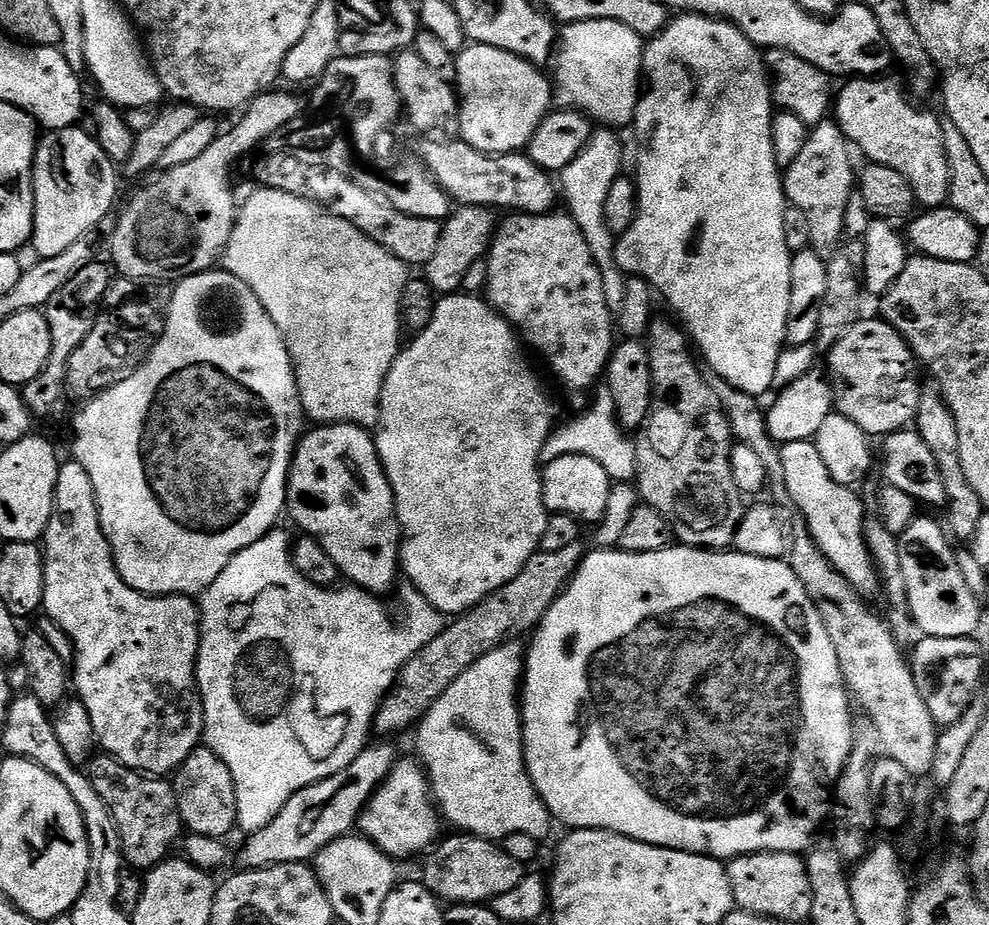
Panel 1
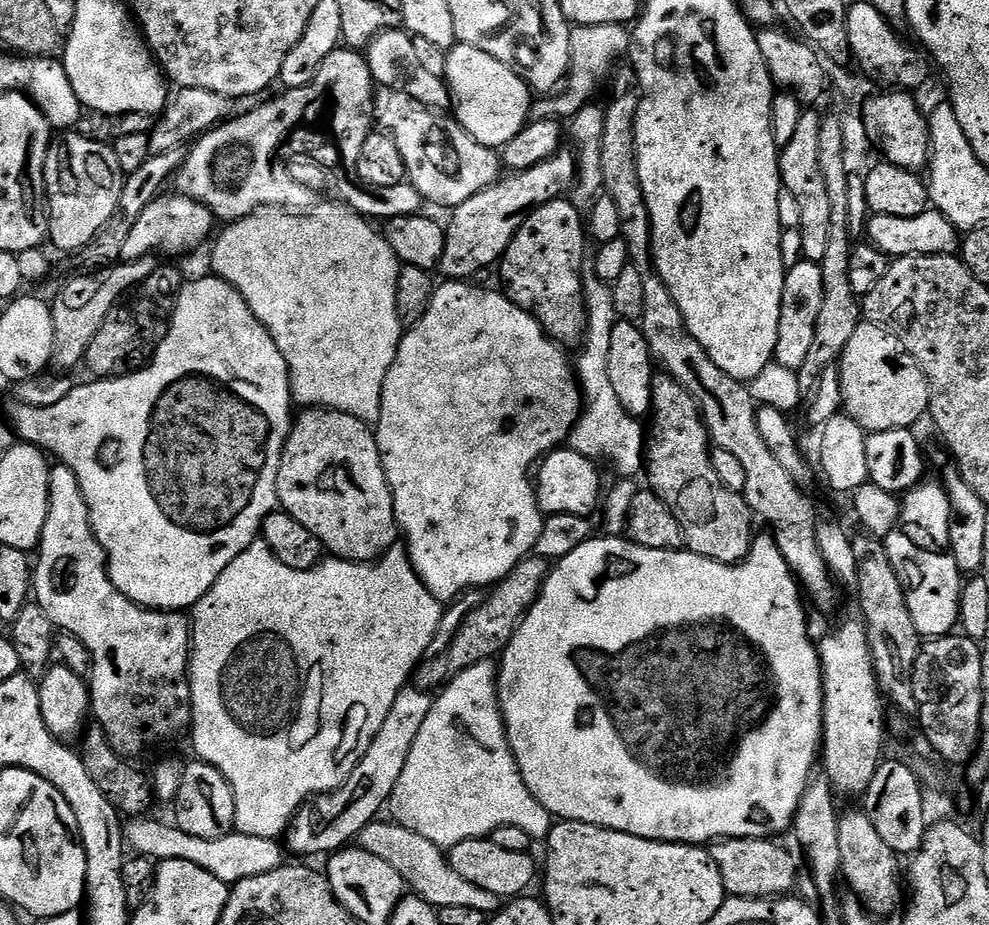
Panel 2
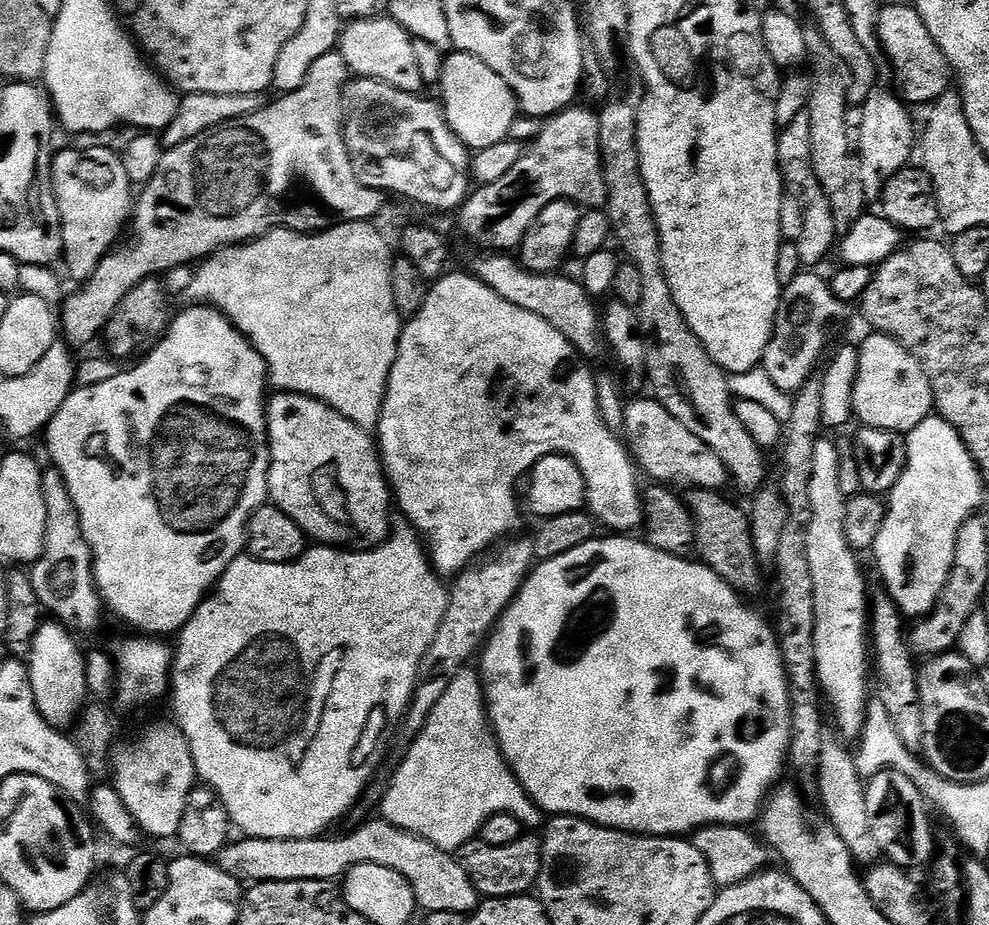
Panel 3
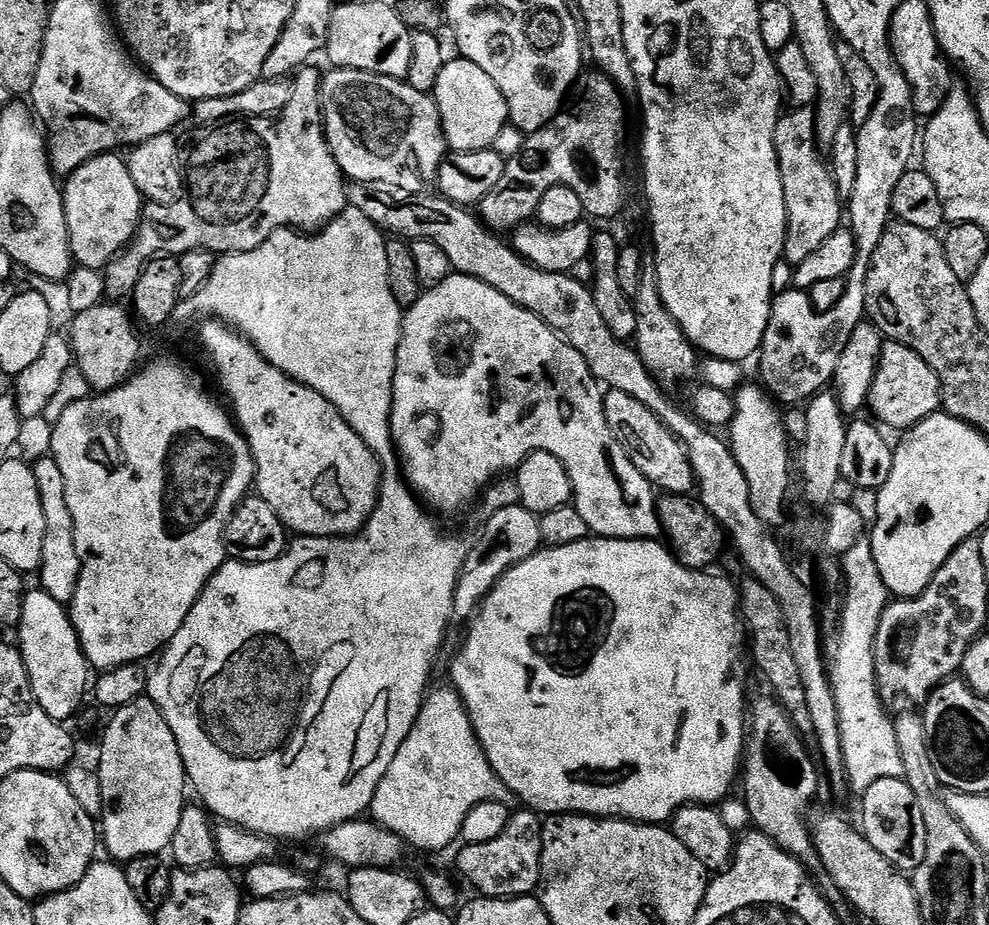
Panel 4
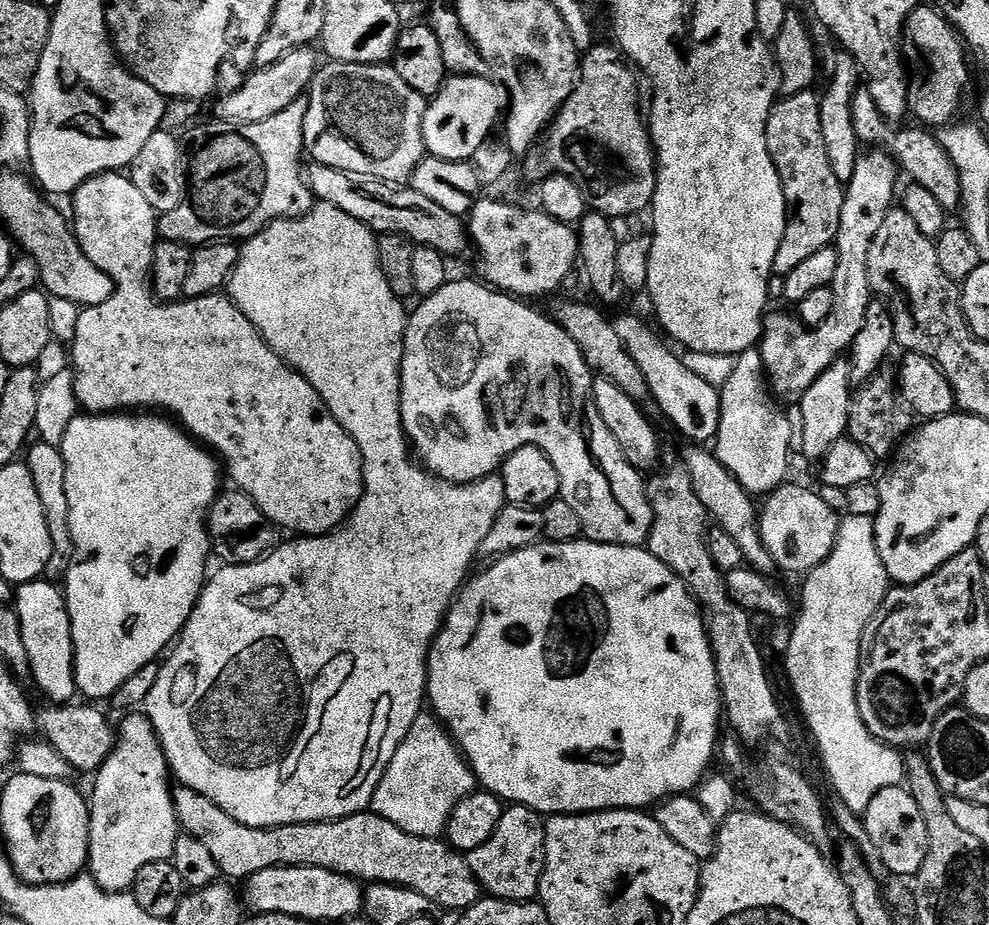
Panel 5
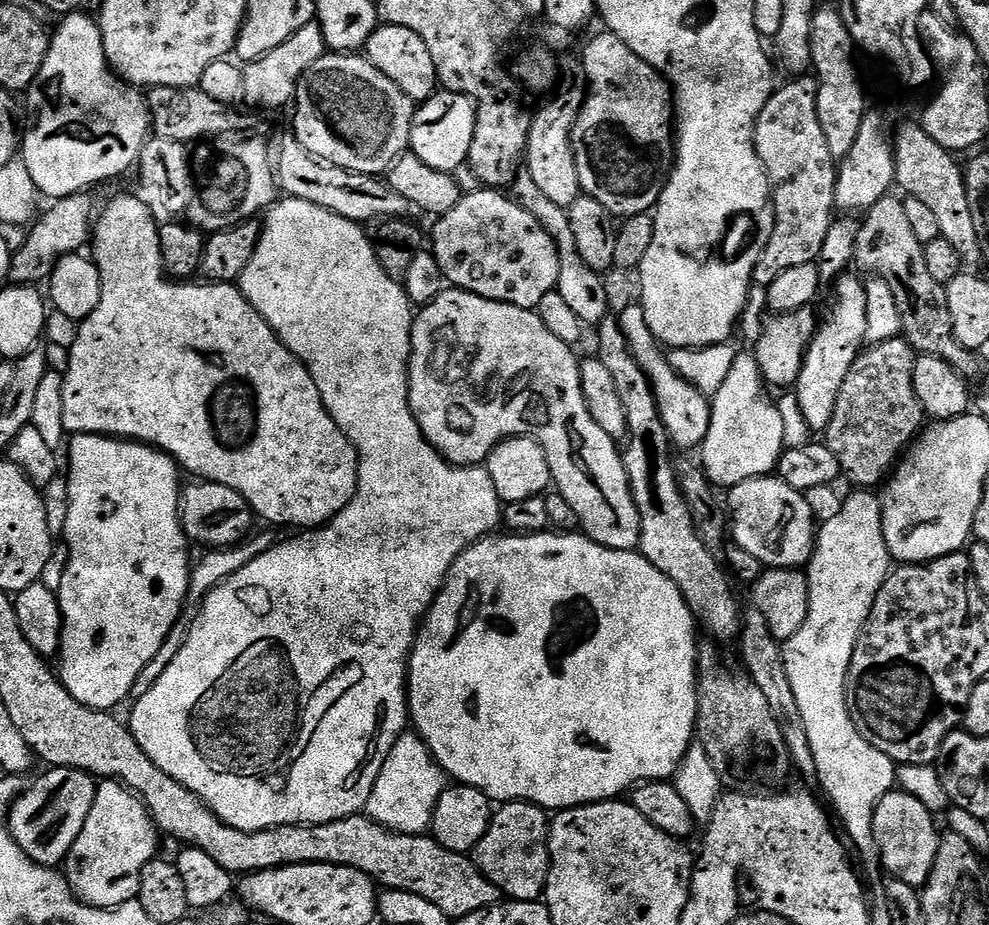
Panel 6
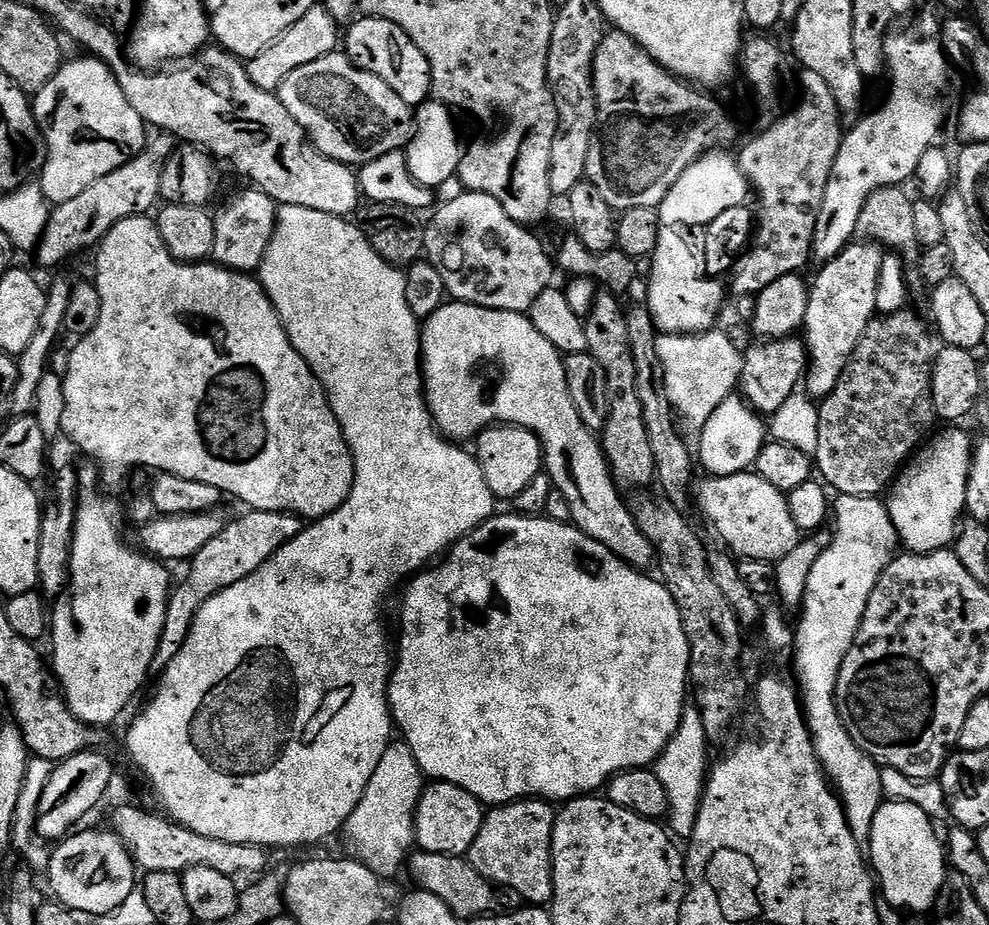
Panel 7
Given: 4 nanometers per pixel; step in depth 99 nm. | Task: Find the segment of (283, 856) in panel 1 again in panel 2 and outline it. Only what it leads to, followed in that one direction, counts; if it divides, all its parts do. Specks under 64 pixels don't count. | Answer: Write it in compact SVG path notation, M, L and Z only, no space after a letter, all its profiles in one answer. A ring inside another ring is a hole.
M405 686L400 691L394 706L390 706L390 714L382 730L378 730L370 750L366 750L364 759L344 785L335 788L331 794L312 797L297 810L286 833L286 848L289 853L297 852L300 855L297 857L308 858L304 856L323 857L325 854L338 852L351 845L360 832L381 815L379 812L383 808L385 811L394 794L394 786L398 786L398 778L402 778L402 770L406 770L410 746L414 746L414 738L418 738L418 732L426 722L426 714L430 714L434 703L431 695L428 697L422 689L412 687Z

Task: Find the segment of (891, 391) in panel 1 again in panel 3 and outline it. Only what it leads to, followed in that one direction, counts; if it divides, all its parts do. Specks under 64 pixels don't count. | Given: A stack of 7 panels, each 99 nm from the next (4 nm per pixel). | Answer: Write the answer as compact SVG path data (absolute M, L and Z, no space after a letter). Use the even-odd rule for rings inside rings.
M871 334L859 345L858 378L854 382L852 410L866 428L907 434L934 412L932 387L922 366L893 336Z

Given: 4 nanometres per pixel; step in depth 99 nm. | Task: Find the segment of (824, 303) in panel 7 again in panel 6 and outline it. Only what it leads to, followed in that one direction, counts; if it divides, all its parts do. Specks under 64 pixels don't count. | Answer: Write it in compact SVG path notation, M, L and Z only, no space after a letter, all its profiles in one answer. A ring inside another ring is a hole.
M844 274L835 281L836 297L832 300L832 309L828 317L819 321L816 336L804 355L804 365L800 377L796 379L794 394L798 398L798 406L802 406L802 414L806 418L809 429L827 429L830 418L834 414L834 406L838 402L838 394L842 390L842 382L846 382L846 374L850 374L850 366L866 347L866 290L864 280L859 275Z

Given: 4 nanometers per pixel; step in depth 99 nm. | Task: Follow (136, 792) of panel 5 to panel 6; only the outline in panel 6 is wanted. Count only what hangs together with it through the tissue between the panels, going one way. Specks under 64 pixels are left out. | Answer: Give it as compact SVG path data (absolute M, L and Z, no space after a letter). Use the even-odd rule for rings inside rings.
M104 780L97 787L90 814L86 814L82 834L78 834L62 865L72 893L93 908L113 909L137 899L142 866L158 856L156 836L156 823L139 796L122 783Z

